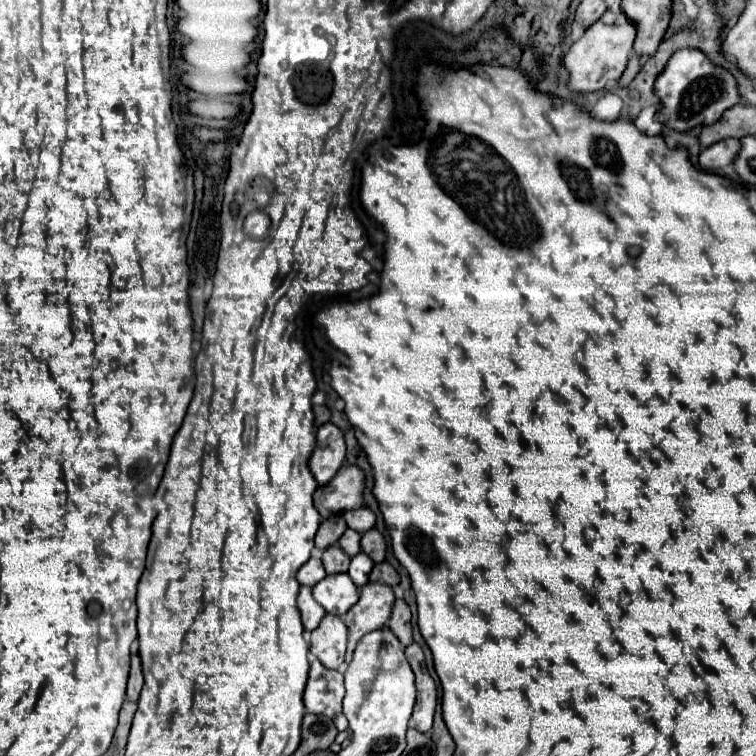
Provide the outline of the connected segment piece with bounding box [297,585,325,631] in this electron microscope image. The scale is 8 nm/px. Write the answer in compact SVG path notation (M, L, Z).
M303 585L301 591L299 591L297 607L299 607L299 611L301 611L303 627L305 627L307 631L313 631L313 629L319 625L321 617L325 615L325 609L313 599L313 595L311 595L311 587L307 587L307 585Z

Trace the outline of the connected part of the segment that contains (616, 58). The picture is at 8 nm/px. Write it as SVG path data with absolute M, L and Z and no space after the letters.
M603 21L593 23L583 33L583 37L577 39L563 55L563 67L569 73L569 79L565 81L565 85L573 93L591 93L591 91L601 91L607 85L613 85L621 77L627 65L633 39L635 39L633 23L625 23L625 25L605 25Z

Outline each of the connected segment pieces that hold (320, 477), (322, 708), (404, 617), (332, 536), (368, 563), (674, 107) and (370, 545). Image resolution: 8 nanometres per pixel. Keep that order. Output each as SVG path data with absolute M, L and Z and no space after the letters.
M333 423L321 425L317 431L317 447L309 459L311 473L317 479L317 483L319 485L329 483L329 479L333 479L343 461L345 461L343 431Z
M317 659L311 663L309 681L305 687L303 703L307 713L325 715L335 719L341 713L341 699L345 695L343 675L339 671L323 667Z
M397 599L391 619L387 623L391 627L391 631L399 637L399 641L403 645L409 645L413 641L413 627L411 627L411 609L405 603L405 599Z
M333 515L333 517L325 519L325 521L321 521L319 531L315 535L315 545L319 549L335 545L339 541L339 537L345 533L345 529L347 529L347 523L345 523L343 515Z
M359 551L353 559L351 559L351 565L349 565L349 577L353 579L353 583L357 587L365 585L369 581L369 573L373 569L373 561L367 559L367 555L363 555L363 551Z
M681 49L675 51L665 71L657 77L655 95L661 101L661 109L657 111L657 119L673 131L689 131L703 125L715 123L721 113L735 103L739 103L737 83L733 75L721 67L711 65L711 61L699 49Z
M377 527L369 529L369 531L361 537L361 549L363 549L375 563L381 563L381 561L385 559L387 543L385 543L383 535L377 531Z

